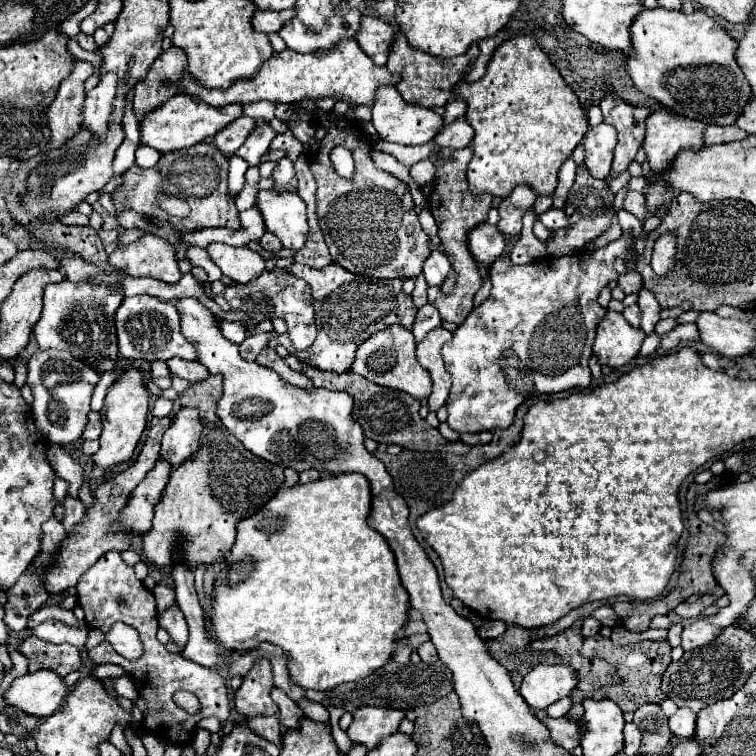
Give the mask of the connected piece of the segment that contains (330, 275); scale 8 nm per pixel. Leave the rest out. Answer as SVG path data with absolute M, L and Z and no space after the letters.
M291 264L289 272L309 282L313 290L313 300L315 300L313 306L315 306L315 320L317 320L319 334L313 346L307 350L295 350L287 334L281 334L277 342L283 344L291 354L295 354L305 364L311 364L319 370L331 370L341 374L351 368L357 346L363 340L367 340L373 332L383 330L391 324L401 324L407 330L413 328L417 306L413 304L411 296L407 296L401 290L401 284L403 284L401 278L373 284L369 278L355 276L337 264L329 264L327 268L321 268L321 270L309 268L305 264Z

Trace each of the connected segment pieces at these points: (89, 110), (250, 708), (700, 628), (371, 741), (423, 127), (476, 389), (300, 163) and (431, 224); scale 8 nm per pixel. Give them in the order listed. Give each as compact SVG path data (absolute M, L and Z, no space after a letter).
M115 72L101 74L99 84L87 92L87 98L83 104L81 126L87 128L99 140L107 136L107 124L109 124L113 102L115 102L115 92L117 92Z
M267 658L255 660L253 668L243 678L241 688L235 694L235 708L243 718L257 714L277 714L277 704L271 700L273 672Z
M699 618L695 624L687 626L681 634L681 648L687 652L687 650L693 650L693 648L701 648L703 644L709 644L713 638L719 636L719 628L715 628L713 624L705 622L703 618Z
M363 706L353 712L353 722L347 730L347 736L355 744L367 746L367 750L377 748L379 740L397 732L399 722L405 718L405 712L391 708L371 708Z
M379 86L375 92L375 104L373 104L373 126L377 128L381 140L385 140L385 142L425 144L441 130L443 118L423 106L407 104L401 98L401 94L395 90L395 86Z
M623 232L623 236L615 242L609 242L607 246L603 248L597 248L593 252L589 250L581 250L577 254L571 254L571 256L563 256L563 258L543 258L543 260L537 260L537 262L531 262L531 264L525 264L525 266L515 266L511 264L511 260L507 256L499 256L493 266L491 266L491 272L489 272L489 278L491 278L491 294L489 298L473 308L469 312L469 316L465 318L465 322L457 328L457 332L453 334L453 340L447 342L443 346L443 360L445 360L445 368L447 372L451 374L453 378L453 386L451 386L451 394L449 394L449 400L447 400L447 424L457 430L457 432L471 432L471 434L477 434L477 432L485 432L485 430L493 430L493 428L509 428L513 424L513 418L515 418L515 410L517 406L527 400L529 396L537 396L537 394L553 394L553 392L563 392L563 390L569 390L569 388L577 388L577 386L589 386L591 382L591 370L587 366L589 358L591 358L591 346L593 346L593 338L595 338L595 328L601 320L601 316L605 316L605 308L601 308L597 304L597 296L601 292L601 288L605 288L609 282L615 282L619 278L617 270L615 270L615 260L617 258L625 258L627 256L627 266L631 272L637 272L637 260L631 258L631 248L633 244L633 236L631 232Z
M301 156L297 162L295 162L295 172L297 172L297 180L299 180L299 196L307 202L307 212L311 212L311 202L315 202L315 190L317 190L317 184L315 184L315 178L309 170L309 162L305 156Z
M427 206L421 210L419 220L421 220L421 226L427 230L427 234L429 234L431 238L433 238L433 236L437 236L437 222L435 222L435 218L431 216L431 210L429 210Z

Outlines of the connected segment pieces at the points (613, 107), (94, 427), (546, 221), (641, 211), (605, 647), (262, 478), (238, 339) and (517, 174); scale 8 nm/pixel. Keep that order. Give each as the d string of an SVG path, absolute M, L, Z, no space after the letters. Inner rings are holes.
M607 94L601 100L599 108L603 112L603 122L615 126L617 134L619 134L611 172L609 172L609 178L605 178L605 182L609 184L611 176L625 172L627 166L635 160L635 154L641 148L643 136L645 136L645 118L651 114L651 110L635 108L615 94Z
M91 412L91 414L89 414L87 428L85 428L85 432L83 432L83 438L85 438L85 440L95 440L95 438L99 438L101 430L103 430L103 426L101 426L101 414Z
M549 208L547 212L539 214L539 220L549 230L557 230L557 228L565 228L567 226L567 218L565 218L565 212L561 208Z
M629 190L627 196L625 196L625 202L623 202L623 208L631 214L635 214L639 220L645 218L647 210L645 210L645 196L641 192L633 192Z
M597 634L597 636L585 638L581 652L585 656L591 656L591 658L601 658L601 660L609 662L613 668L617 668L619 682L613 684L613 686L603 686L599 690L591 690L591 692L583 692L579 688L573 688L571 694L569 694L569 698L573 702L571 704L571 710L567 712L567 718L569 720L575 720L575 722L581 720L581 716L583 716L583 700L587 700L587 698L593 698L593 700L609 698L623 712L635 712L643 704L649 704L649 702L657 702L659 704L661 700L665 700L665 694L661 692L661 676L663 676L663 672L667 670L667 666L671 662L671 646L665 640L663 642L643 640L643 642L619 646L611 638L603 638L603 636ZM629 652L635 652L635 660L631 660L631 654Z
M211 374L207 380L195 382L185 392L179 394L181 406L191 406L191 408L199 410L201 424L203 424L201 446L185 464L181 464L179 468L175 468L171 472L171 478L163 490L163 496L159 500L159 504L155 506L153 526L147 534L143 534L143 558L167 574L173 572L173 566L177 562L183 562L189 570L195 570L197 566L211 566L221 556L225 556L227 550L231 550L235 544L237 524L241 520L257 514L261 510L261 506L265 506L283 484L281 466L255 456L235 436L231 436L223 428L223 422L217 416L217 402L219 402L219 396L223 396L221 382L223 382L221 376Z
M223 320L223 324L221 324L221 332L227 340L231 340L235 344L241 344L247 336L247 328L239 326L239 322L227 322L227 320Z
M533 36L505 40L493 52L485 76L477 82L457 84L453 94L467 102L465 116L475 130L475 154L467 170L473 194L487 192L505 198L519 184L529 184L537 194L551 194L561 164L589 130L575 92L565 84Z

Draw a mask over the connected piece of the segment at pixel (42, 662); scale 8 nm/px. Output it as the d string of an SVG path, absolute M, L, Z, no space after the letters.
M29 636L21 644L19 652L29 660L29 672L47 668L57 672L59 676L67 676L69 672L81 668L81 652L71 644L55 646L51 642Z

